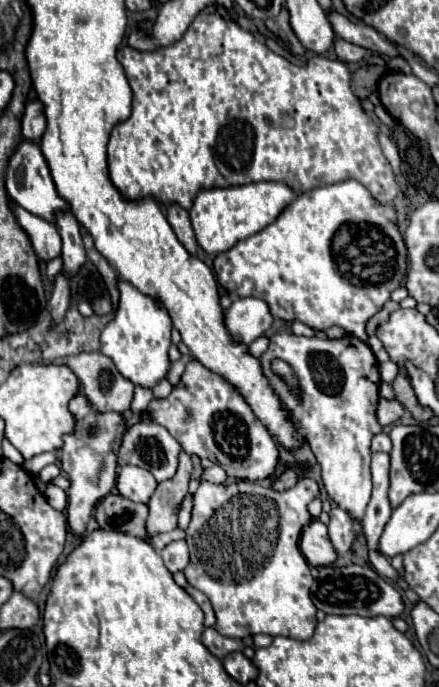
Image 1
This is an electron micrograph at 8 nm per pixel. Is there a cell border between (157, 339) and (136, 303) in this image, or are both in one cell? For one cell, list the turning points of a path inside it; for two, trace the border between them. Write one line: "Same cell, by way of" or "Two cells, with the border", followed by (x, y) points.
Same cell, by way of (147, 321)

